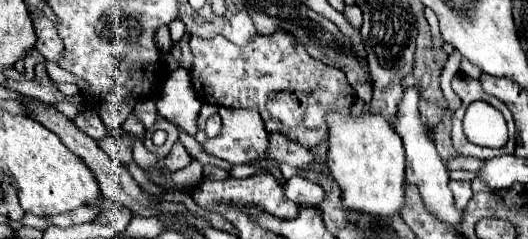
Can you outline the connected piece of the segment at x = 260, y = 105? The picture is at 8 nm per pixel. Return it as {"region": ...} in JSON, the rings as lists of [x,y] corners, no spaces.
{"region":[[[286,31],[258,35],[244,47],[230,43],[222,35],[212,39],[192,37],[190,49],[196,57],[190,77],[202,103],[256,109],[264,119],[266,131],[280,129],[304,147],[316,147],[320,141],[326,141],[328,125],[324,123],[324,115],[328,111],[348,115],[356,99],[344,71],[312,59],[306,47],[296,43]]]}

